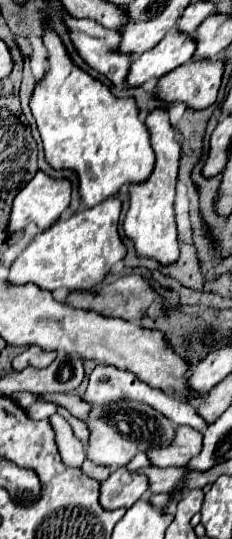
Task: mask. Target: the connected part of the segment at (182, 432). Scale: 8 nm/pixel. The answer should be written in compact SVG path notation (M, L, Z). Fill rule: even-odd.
M179 426L177 436L175 436L173 444L169 444L169 448L159 448L153 452L147 452L147 456L153 462L153 466L159 466L159 468L185 466L191 458L197 456L197 452L201 452L201 444L203 444L201 432L187 428L187 426Z

